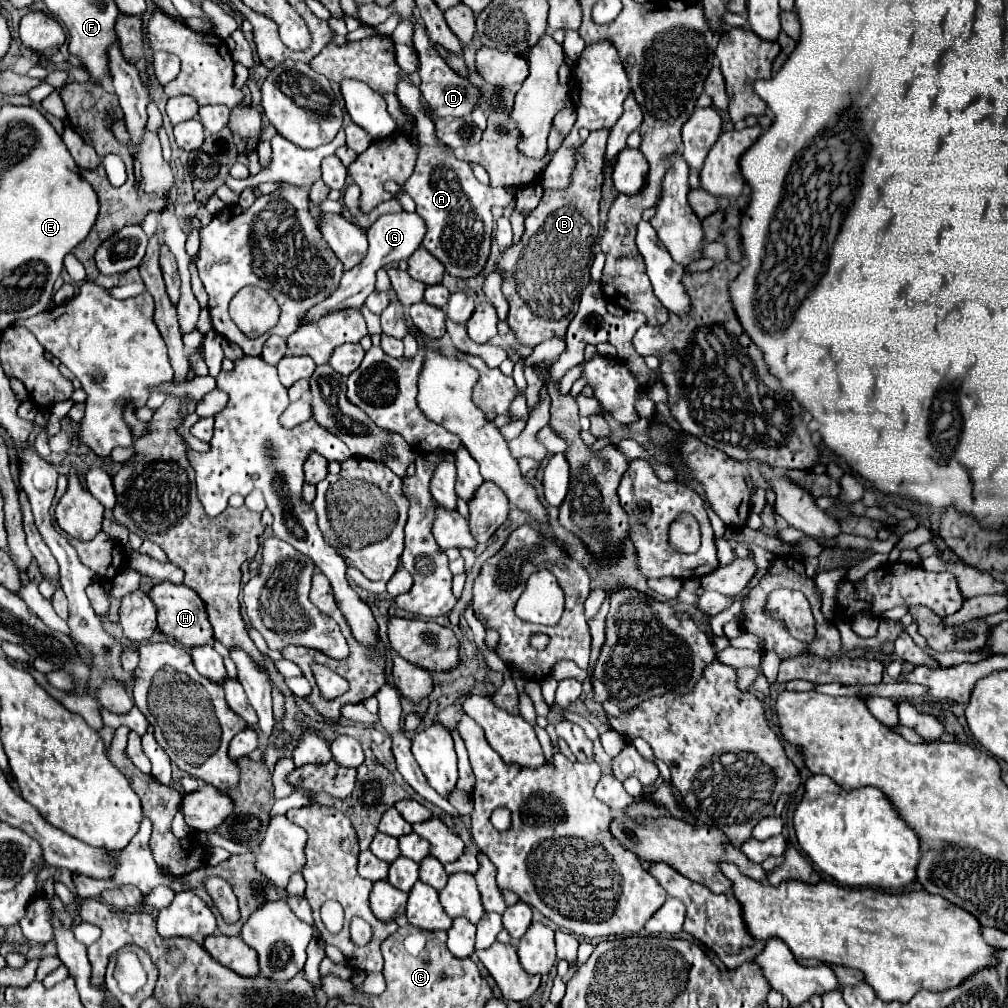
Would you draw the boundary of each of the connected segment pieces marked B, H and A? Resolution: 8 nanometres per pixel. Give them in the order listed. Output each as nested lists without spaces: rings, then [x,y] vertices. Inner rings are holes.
[[[598,129],[590,133],[590,137],[576,151],[576,167],[572,171],[572,183],[562,191],[544,189],[540,205],[524,221],[522,239],[518,243],[512,243],[504,251],[500,251],[494,263],[494,271],[502,275],[502,293],[506,295],[506,301],[510,305],[510,311],[508,311],[510,331],[516,333],[516,339],[522,345],[536,347],[542,341],[548,341],[552,337],[562,337],[572,317],[578,311],[578,299],[580,299],[582,289],[590,281],[590,265],[594,261],[596,241],[600,235],[598,205],[602,199],[602,181],[604,181],[602,169],[604,169],[608,133],[610,133],[608,129]]]
[[[158,583],[150,589],[148,597],[154,601],[156,611],[158,611],[158,627],[164,635],[176,639],[184,647],[204,647],[204,645],[214,645],[214,635],[212,627],[206,615],[206,607],[202,599],[190,587],[186,585],[174,585],[174,583]]]
[[[438,139],[438,145],[420,145],[414,173],[402,185],[402,191],[408,193],[416,203],[416,213],[428,225],[428,233],[422,245],[442,261],[446,271],[454,277],[474,277],[482,271],[488,253],[490,239],[494,229],[494,217],[490,209],[494,205],[508,205],[514,195],[504,189],[492,189],[482,185],[466,161],[456,159],[446,143]]]

